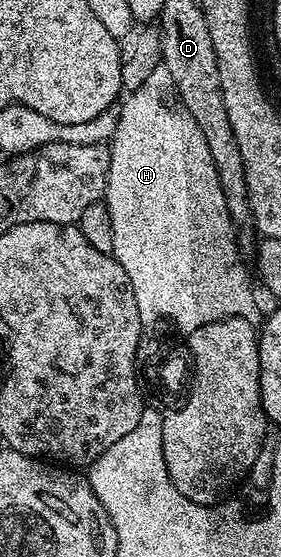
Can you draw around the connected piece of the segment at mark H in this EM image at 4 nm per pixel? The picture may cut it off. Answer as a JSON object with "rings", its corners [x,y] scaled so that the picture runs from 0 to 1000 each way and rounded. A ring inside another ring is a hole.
{"rings":[[[584,117],[559,118],[509,153],[495,153],[477,163],[456,165],[427,187],[423,224],[409,232],[388,268],[388,316],[374,334],[367,363],[395,386],[395,418],[402,420],[399,460],[423,476],[438,476],[438,490],[466,504],[466,519],[480,526],[480,548],[495,548],[495,569],[505,582],[573,580],[591,573],[616,587],[633,587],[648,598],[669,598],[733,587],[744,580],[772,580],[783,573],[897,567],[915,544],[900,539],[900,515],[886,510],[886,494],[872,488],[865,474],[843,467],[843,429],[829,424],[836,402],[815,391],[808,361],[794,354],[794,332],[779,325],[779,311],[765,303],[765,289],[751,289],[751,268],[737,268],[737,253],[708,224],[641,190],[609,187],[587,180],[584,156],[605,154],[601,133]]]}

